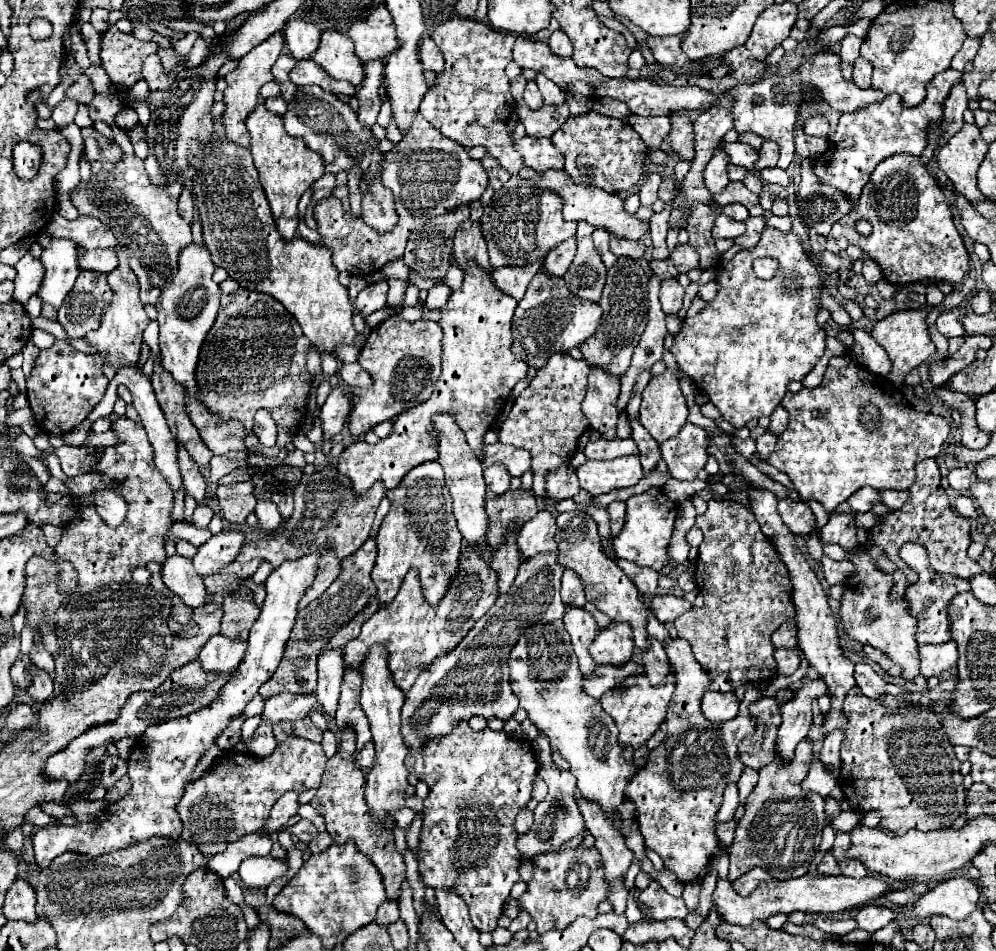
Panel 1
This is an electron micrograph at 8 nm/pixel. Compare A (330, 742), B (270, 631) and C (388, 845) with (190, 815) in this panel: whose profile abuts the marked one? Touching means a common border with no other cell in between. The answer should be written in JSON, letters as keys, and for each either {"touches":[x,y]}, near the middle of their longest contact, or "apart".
{"A":{"touches":[323,750]},"B":{"touches":[177,811]},"C":{"touches":[322,775]}}

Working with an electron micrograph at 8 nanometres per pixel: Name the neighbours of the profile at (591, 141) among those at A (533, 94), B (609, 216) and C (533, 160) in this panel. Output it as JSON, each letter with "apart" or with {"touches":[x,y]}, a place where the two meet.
{"A":"apart","B":{"touches":[588,185]},"C":{"touches":[560,152]}}

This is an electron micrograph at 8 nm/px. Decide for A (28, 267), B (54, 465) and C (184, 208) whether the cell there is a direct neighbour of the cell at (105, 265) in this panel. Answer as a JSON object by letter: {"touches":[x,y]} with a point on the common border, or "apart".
{"A":"apart","B":"apart","C":"apart"}

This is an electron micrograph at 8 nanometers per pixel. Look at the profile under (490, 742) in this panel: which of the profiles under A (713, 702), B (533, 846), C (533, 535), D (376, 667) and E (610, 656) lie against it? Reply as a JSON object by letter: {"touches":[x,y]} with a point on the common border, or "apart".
{"A":"apart","B":{"touches":[536,757]},"C":"apart","D":{"touches":[404,761]},"E":"apart"}

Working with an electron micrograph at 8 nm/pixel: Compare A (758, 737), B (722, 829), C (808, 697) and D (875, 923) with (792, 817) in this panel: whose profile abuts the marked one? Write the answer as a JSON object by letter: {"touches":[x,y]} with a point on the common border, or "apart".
{"A":{"touches":[767,764]},"B":{"touches":[733,836]},"C":{"touches":[792,755]},"D":"apart"}

